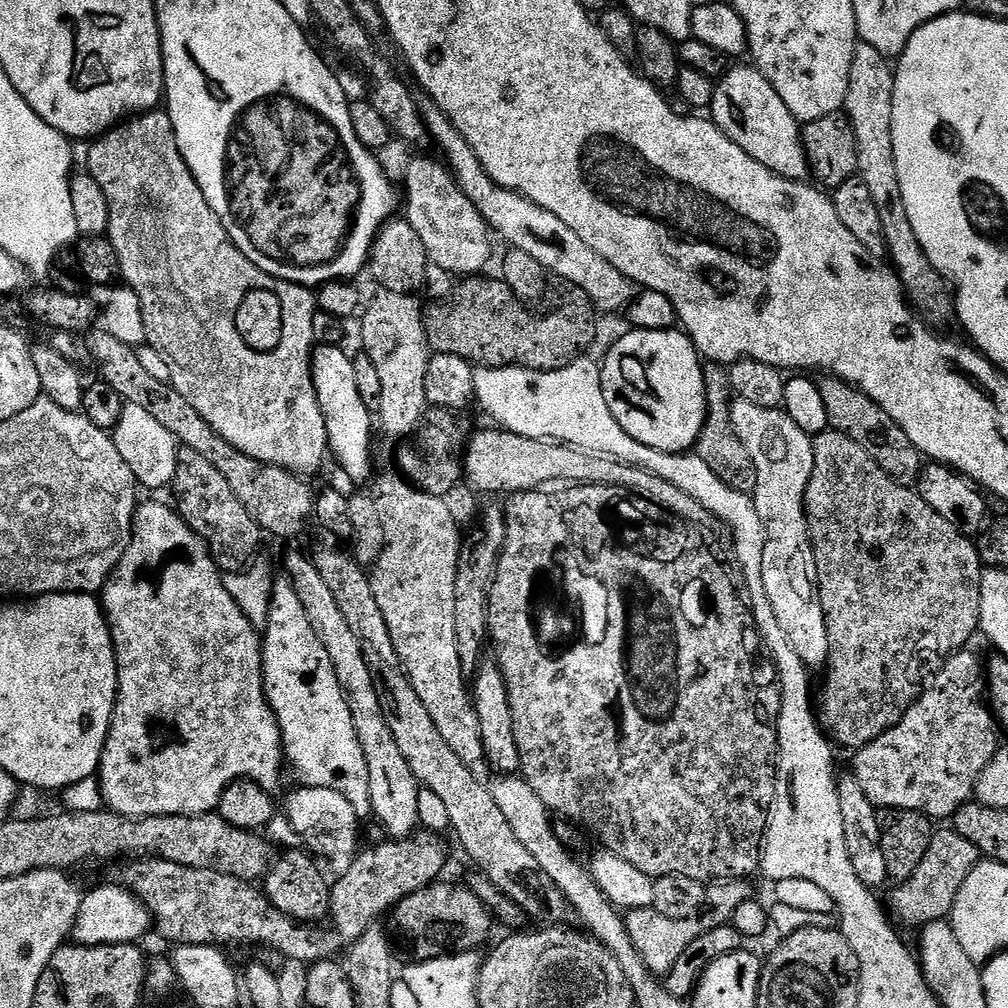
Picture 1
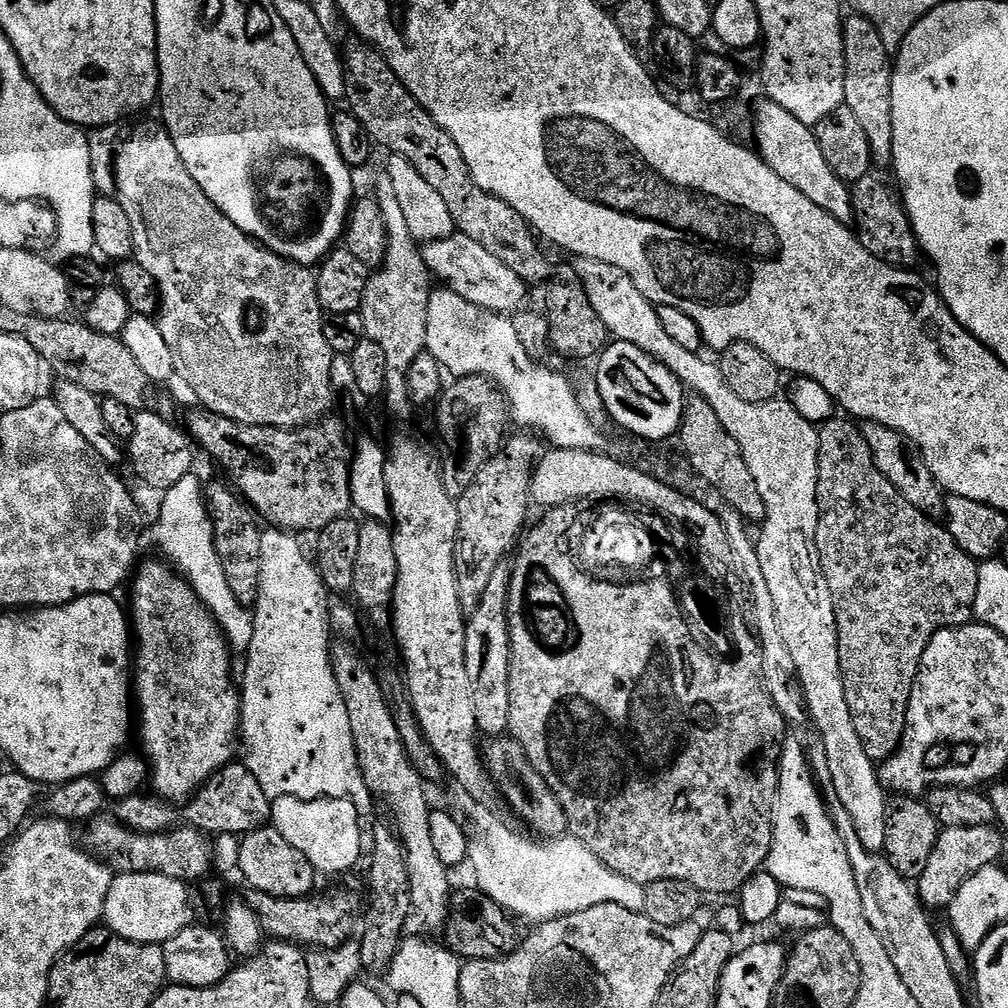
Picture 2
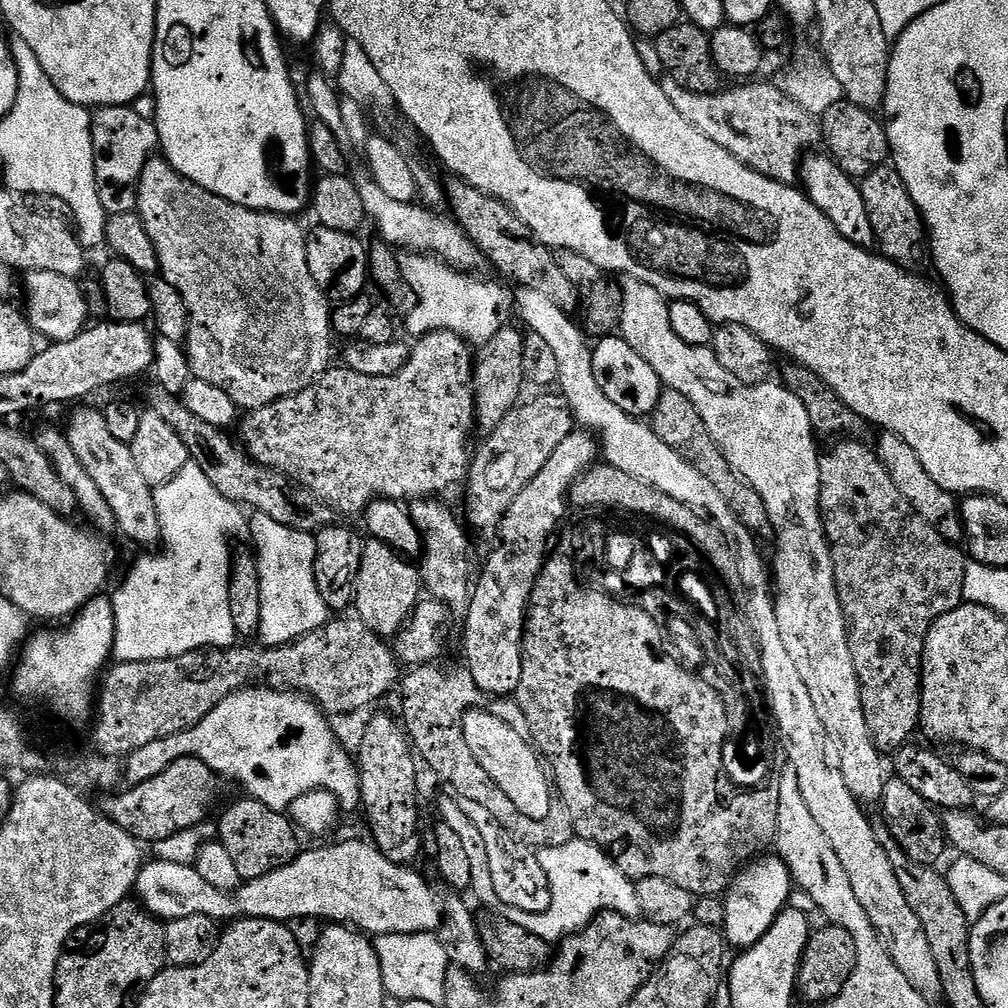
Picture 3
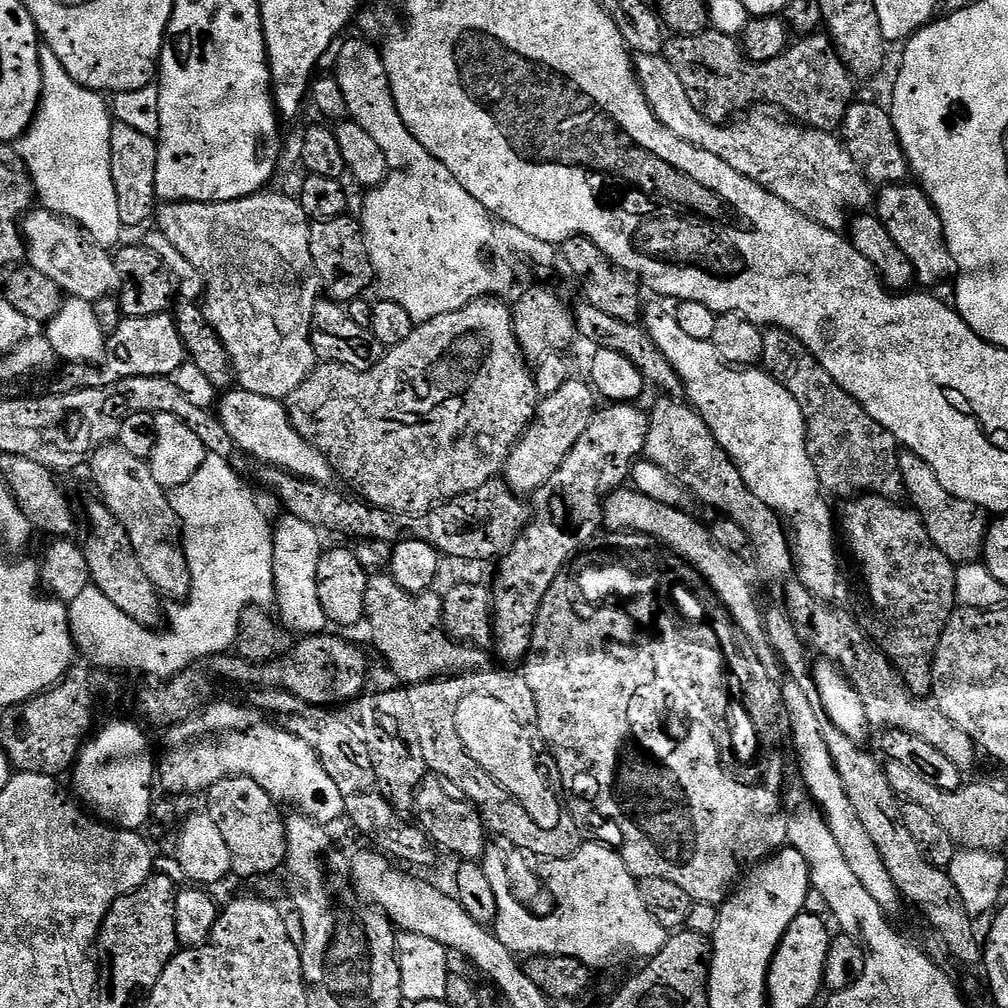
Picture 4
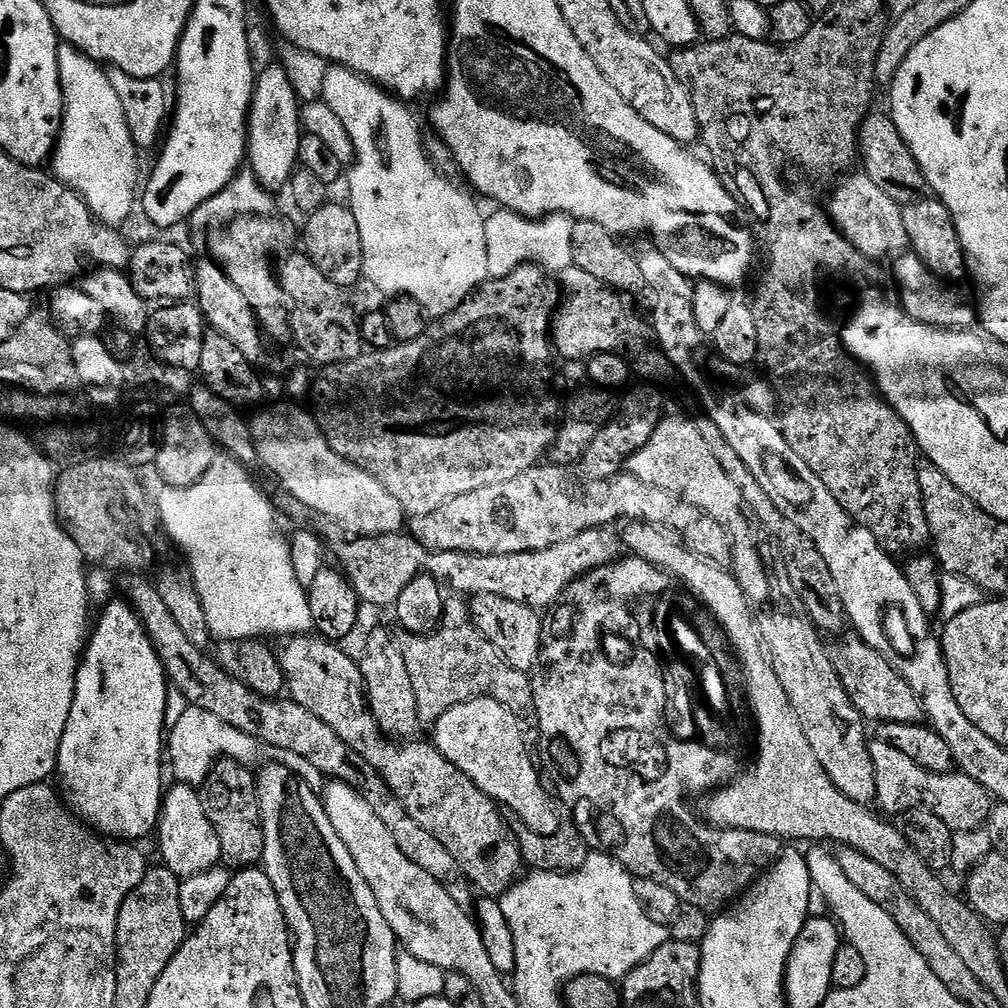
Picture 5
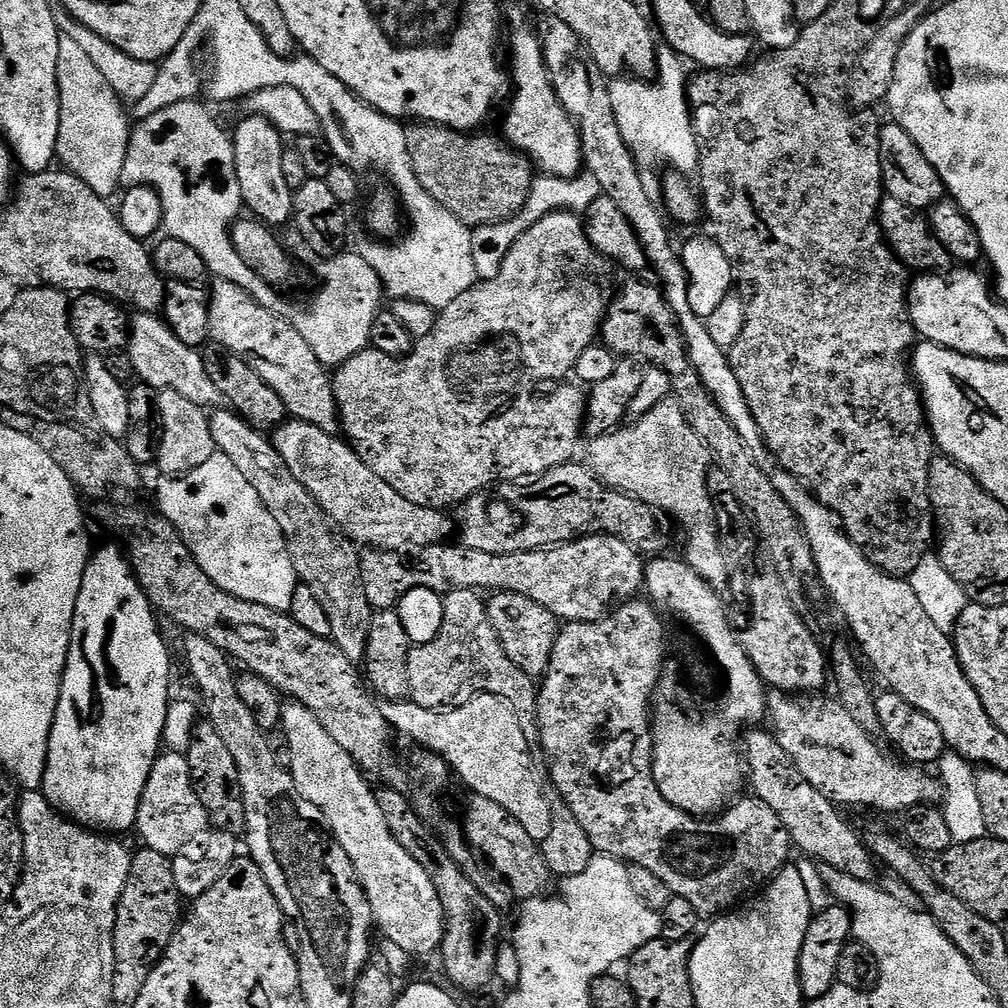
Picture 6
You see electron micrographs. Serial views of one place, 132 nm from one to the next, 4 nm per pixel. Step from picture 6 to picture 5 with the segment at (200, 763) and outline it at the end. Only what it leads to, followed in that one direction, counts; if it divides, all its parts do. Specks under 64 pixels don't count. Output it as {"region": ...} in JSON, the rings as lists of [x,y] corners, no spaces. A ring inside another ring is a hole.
{"region":[[[218,760],[198,788],[202,810],[206,810],[206,818],[210,818],[214,834],[218,834],[223,863],[236,870],[259,865],[264,859],[264,827],[260,821],[256,776],[252,770],[238,760]]]}

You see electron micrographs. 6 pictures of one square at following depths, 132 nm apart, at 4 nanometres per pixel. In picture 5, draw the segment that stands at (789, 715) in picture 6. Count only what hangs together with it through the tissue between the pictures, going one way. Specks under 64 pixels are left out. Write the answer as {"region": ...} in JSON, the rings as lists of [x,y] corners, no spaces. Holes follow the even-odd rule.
{"region":[[[879,738],[873,739],[870,747],[876,775],[875,803],[881,804],[885,808],[885,813],[903,814],[912,811],[913,808],[924,808],[942,818],[942,822],[946,822],[953,834],[972,832],[975,828],[983,829],[987,825],[988,815],[994,807],[994,797],[982,785],[974,782],[974,778],[965,776],[959,770],[953,770],[948,774],[926,770],[918,766],[918,762],[913,762],[908,755],[902,754],[902,750]]]}

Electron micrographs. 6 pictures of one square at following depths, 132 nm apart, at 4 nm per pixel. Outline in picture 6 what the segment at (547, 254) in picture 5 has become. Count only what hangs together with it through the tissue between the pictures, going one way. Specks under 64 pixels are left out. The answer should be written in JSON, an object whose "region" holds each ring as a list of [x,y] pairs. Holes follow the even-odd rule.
{"region":[[[544,174],[533,179],[532,193],[528,196],[528,201],[518,216],[513,216],[512,219],[505,220],[502,224],[489,224],[487,228],[478,228],[473,231],[472,241],[474,242],[474,264],[477,277],[481,281],[496,279],[496,275],[500,273],[500,267],[504,265],[504,259],[508,257],[508,252],[532,225],[539,224],[540,220],[556,212],[587,213],[588,209],[601,199],[601,196],[599,184],[591,178],[562,180],[559,176]]]}

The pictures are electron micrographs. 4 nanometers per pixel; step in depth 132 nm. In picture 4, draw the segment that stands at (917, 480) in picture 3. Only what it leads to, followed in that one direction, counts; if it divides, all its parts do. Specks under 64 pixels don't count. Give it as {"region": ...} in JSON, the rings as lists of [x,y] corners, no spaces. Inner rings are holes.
{"region":[[[904,450],[900,453],[900,473],[904,479],[907,499],[912,499],[911,507],[919,512],[934,546],[938,546],[938,550],[942,550],[942,554],[946,554],[946,558],[950,558],[950,562],[957,566],[977,563],[984,554],[984,539],[990,523],[984,509],[974,506],[974,502],[954,498],[954,494],[950,494],[946,490],[946,486],[942,486],[942,482],[938,482],[938,474],[934,474],[932,467],[926,462],[922,462],[922,458],[918,458],[910,451]]]}

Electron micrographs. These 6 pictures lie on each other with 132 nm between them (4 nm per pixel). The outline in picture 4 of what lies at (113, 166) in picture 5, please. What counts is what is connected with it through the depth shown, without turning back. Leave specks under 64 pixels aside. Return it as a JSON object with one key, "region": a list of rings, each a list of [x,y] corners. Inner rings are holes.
{"region":[[[47,46],[40,50],[40,69],[40,107],[18,144],[18,154],[32,176],[35,195],[48,211],[79,225],[92,243],[115,249],[120,244],[122,225],[111,173],[110,142],[114,117],[109,101],[101,93],[74,82],[74,78],[66,74],[66,66],[58,62],[58,54]]]}

